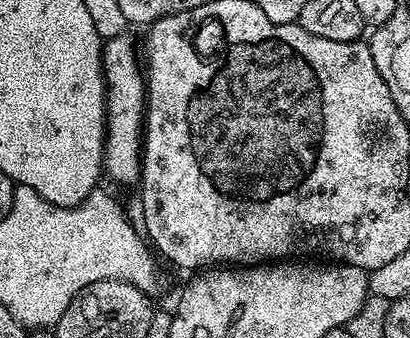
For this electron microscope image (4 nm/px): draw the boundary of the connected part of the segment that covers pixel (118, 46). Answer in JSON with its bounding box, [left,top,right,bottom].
[103,33,145,186]

